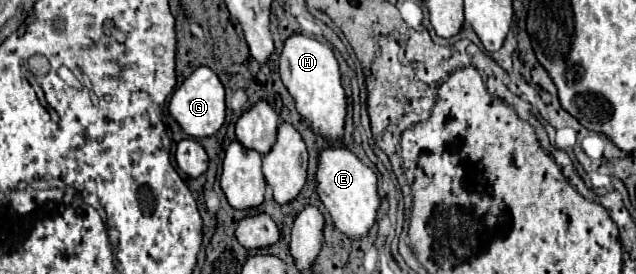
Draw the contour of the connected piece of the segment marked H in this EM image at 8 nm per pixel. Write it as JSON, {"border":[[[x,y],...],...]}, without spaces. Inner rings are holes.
{"border":[[[290,35],[284,41],[278,65],[280,77],[290,95],[296,99],[296,109],[306,119],[306,123],[322,137],[328,137],[332,141],[342,139],[346,119],[346,95],[340,83],[340,69],[332,49],[306,35]]]}

